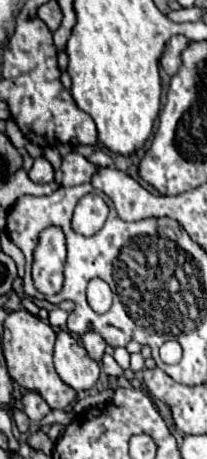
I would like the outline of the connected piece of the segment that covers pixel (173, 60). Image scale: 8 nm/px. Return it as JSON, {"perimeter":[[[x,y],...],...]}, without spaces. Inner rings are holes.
{"perimeter":[[[172,36],[166,42],[162,58],[160,58],[160,66],[168,76],[176,74],[176,70],[180,68],[180,52],[184,50],[184,46],[188,46],[188,38],[184,36]]]}

